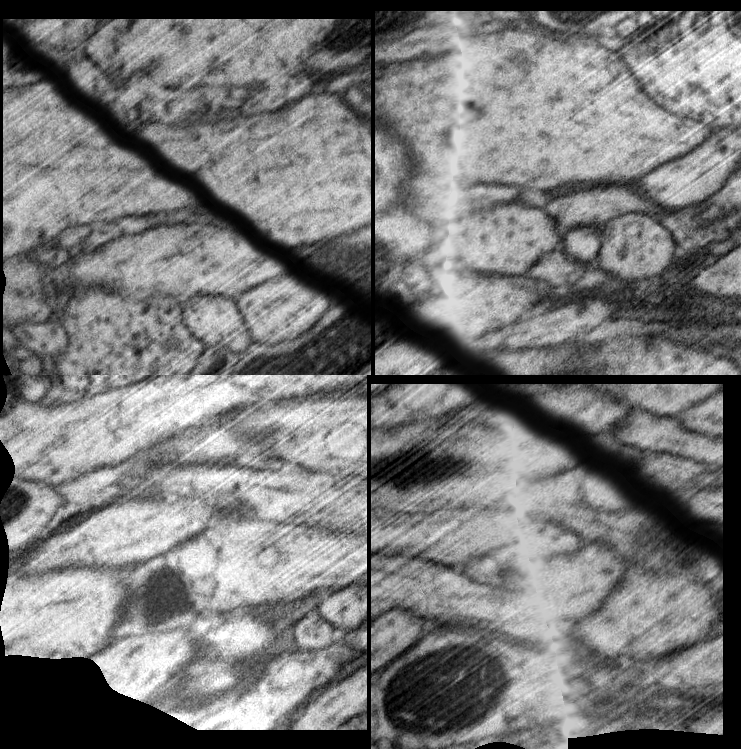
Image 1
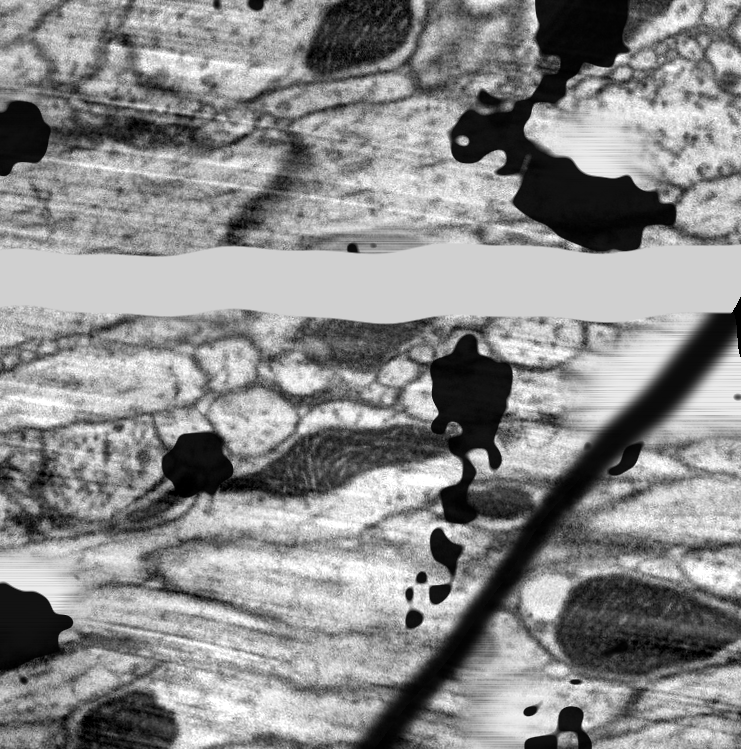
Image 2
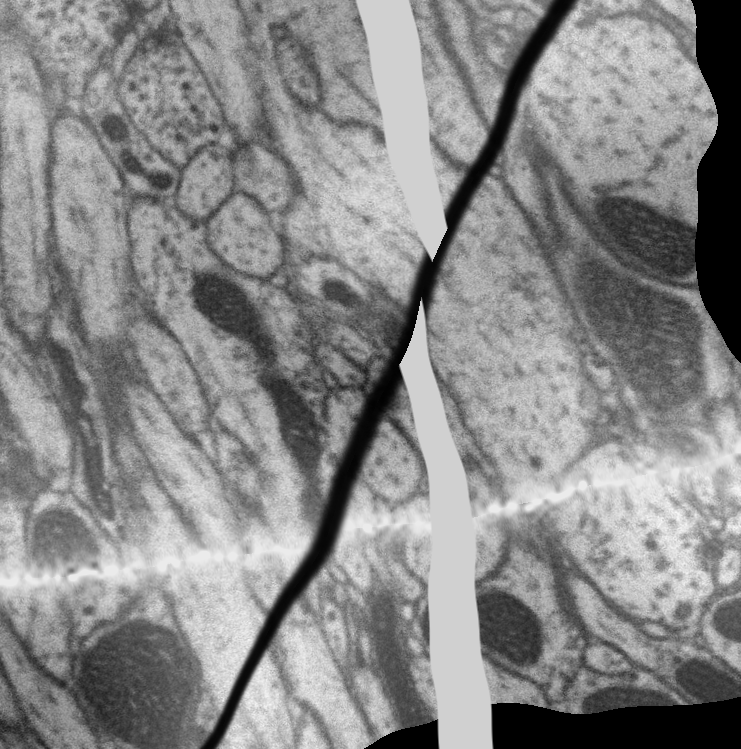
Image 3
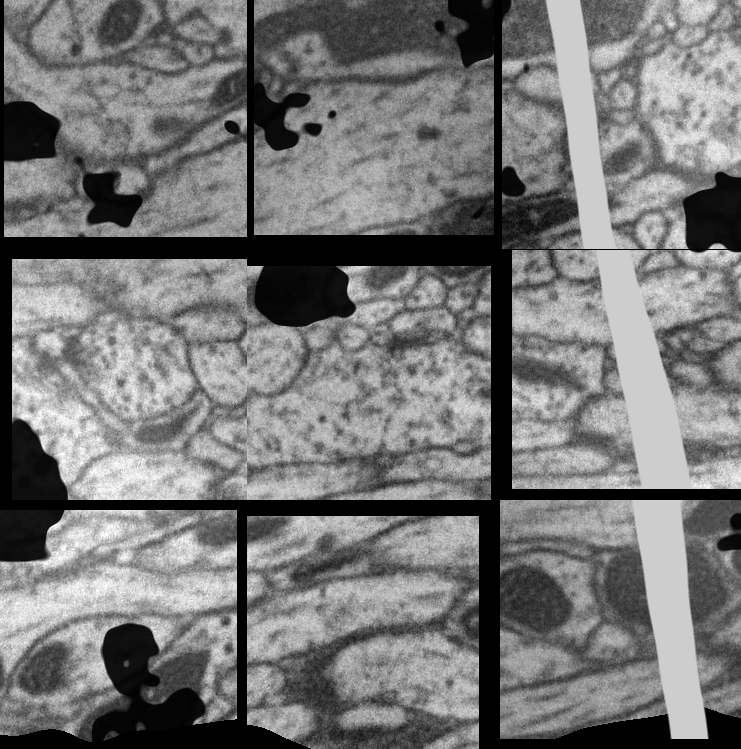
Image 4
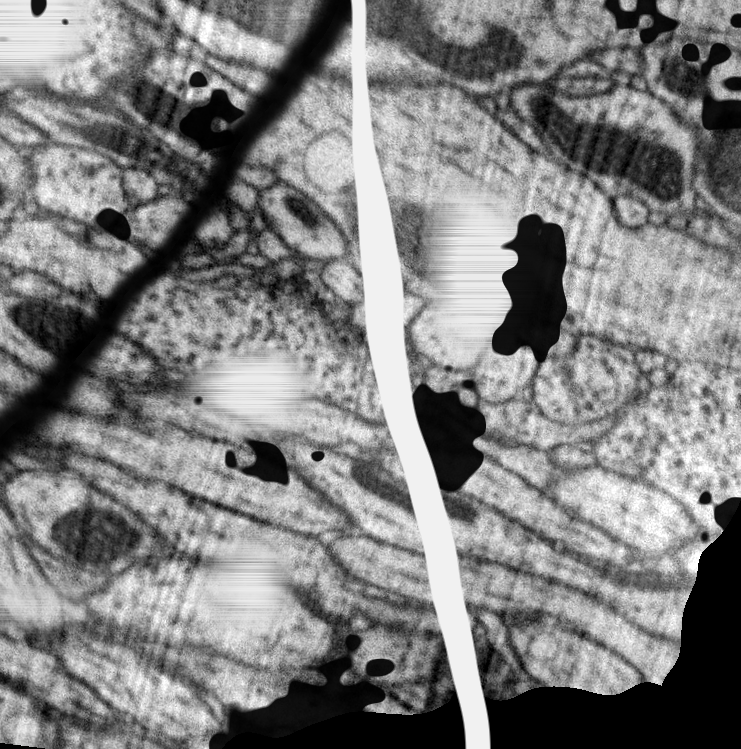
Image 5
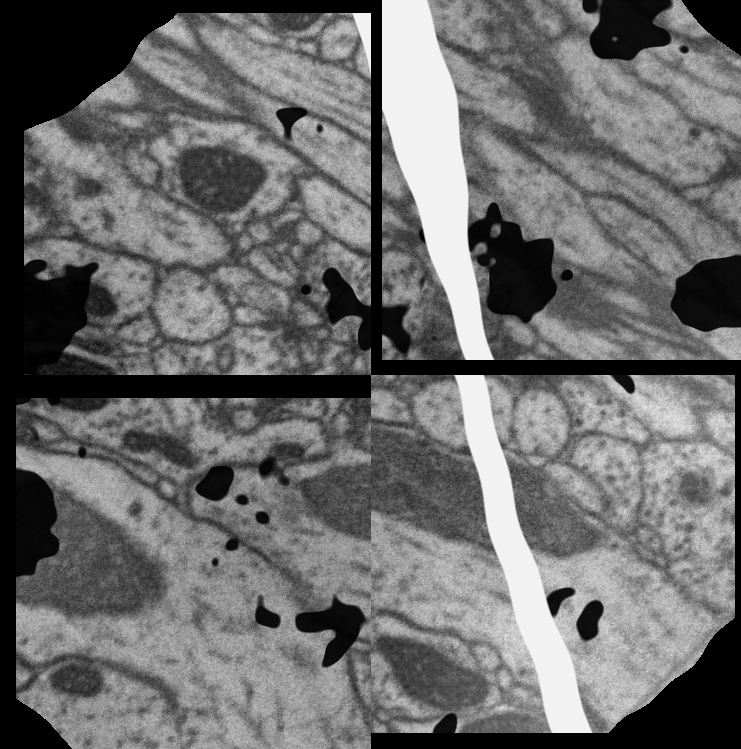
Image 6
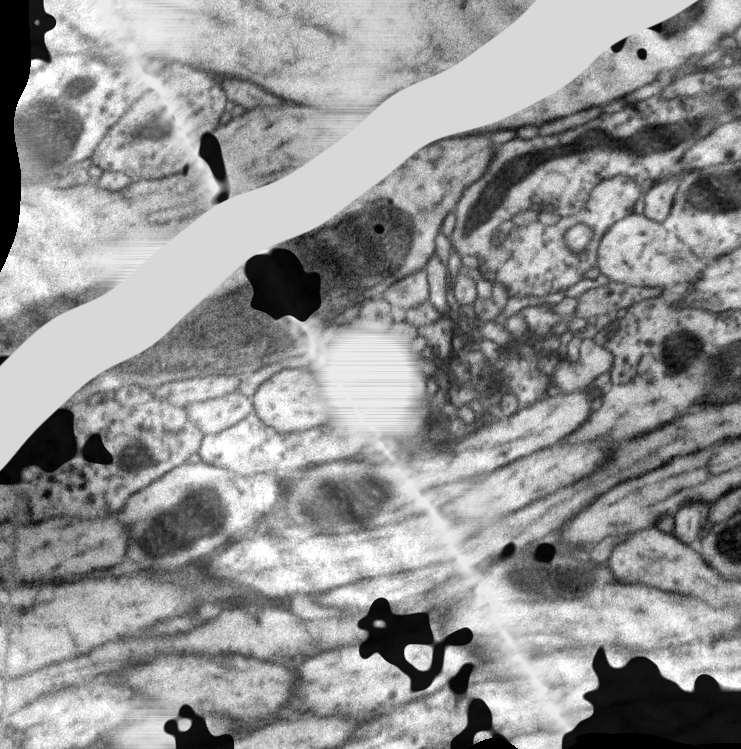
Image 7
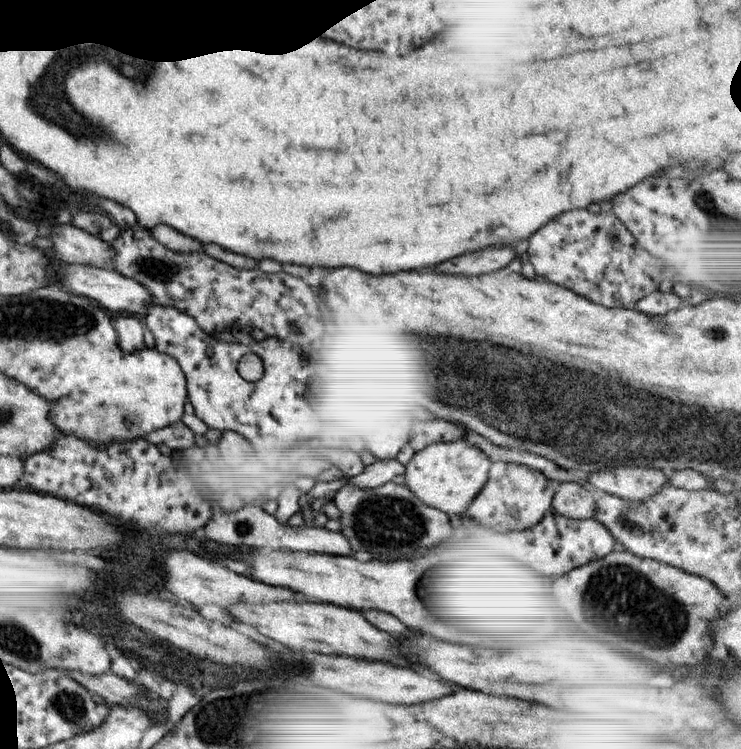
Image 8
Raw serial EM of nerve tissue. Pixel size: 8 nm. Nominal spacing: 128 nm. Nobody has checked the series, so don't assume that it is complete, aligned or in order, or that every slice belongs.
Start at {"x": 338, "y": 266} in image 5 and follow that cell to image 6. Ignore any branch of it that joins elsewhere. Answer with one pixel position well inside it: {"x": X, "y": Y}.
{"x": 378, "y": 402}

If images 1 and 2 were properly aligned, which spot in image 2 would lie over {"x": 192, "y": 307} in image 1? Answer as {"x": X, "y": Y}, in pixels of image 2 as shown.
{"x": 156, "y": 417}

